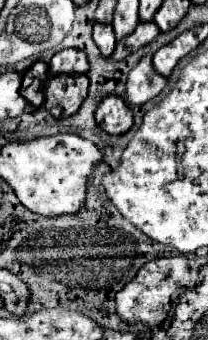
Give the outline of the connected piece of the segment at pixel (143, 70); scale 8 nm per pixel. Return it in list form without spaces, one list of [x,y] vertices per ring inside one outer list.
[[[147,54],[129,72],[127,88],[125,88],[127,102],[133,106],[141,106],[147,100],[155,98],[165,88],[165,84],[167,84],[167,78],[155,72],[151,64],[151,54]]]

